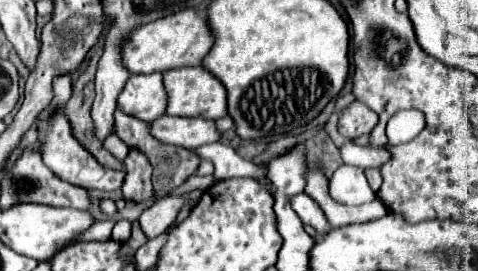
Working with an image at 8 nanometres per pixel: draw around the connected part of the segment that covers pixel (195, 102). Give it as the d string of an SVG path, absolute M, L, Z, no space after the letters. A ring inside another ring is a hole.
M202 66L194 68L176 68L172 72L164 72L164 88L166 88L166 114L168 116L202 116L208 120L218 120L226 116L226 88L218 78L206 72Z

